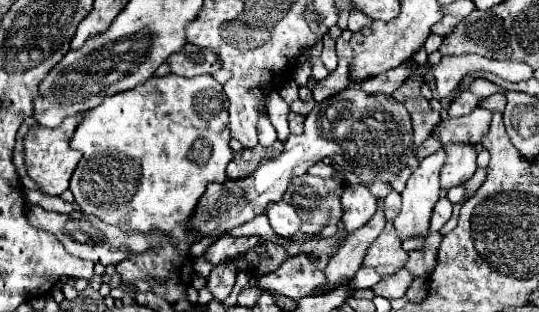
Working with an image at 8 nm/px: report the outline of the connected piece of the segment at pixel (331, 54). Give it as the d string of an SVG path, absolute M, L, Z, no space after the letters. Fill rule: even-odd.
M324 34L324 52L322 52L322 62L324 62L324 66L332 72L334 68L336 68L336 64L338 64L338 58L336 58L336 52L334 52L334 40L332 40L332 36L330 34Z

